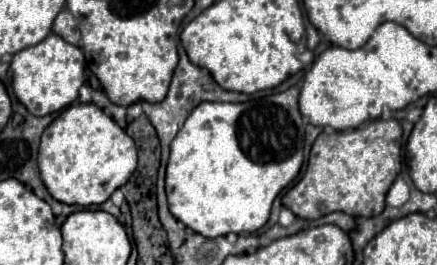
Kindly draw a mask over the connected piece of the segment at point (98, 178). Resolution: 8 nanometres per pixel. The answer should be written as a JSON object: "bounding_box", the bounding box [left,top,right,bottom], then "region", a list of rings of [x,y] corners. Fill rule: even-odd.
{"bounding_box":[40,102,136,206],"region":[[[76,102],[68,106],[42,134],[40,178],[52,198],[64,204],[96,206],[106,202],[116,188],[130,180],[136,164],[134,140],[96,104]]]}

